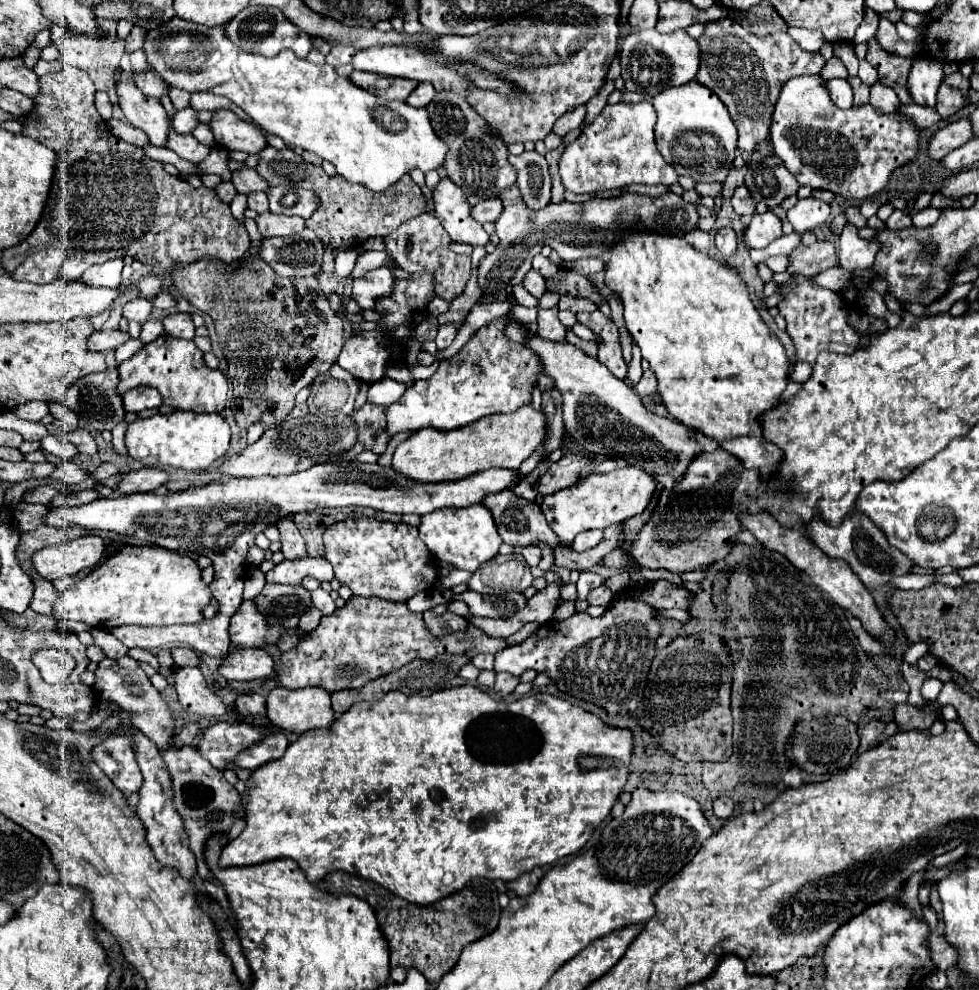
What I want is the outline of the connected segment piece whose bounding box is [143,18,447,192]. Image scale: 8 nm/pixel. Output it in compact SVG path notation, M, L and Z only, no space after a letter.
M173 18L169 24L163 24L159 28L151 28L145 36L143 52L149 66L171 86L187 92L211 92L227 96L247 114L251 114L251 118L263 130L283 138L287 146L299 146L303 150L319 154L323 160L331 162L337 168L339 176L343 176L347 182L361 184L373 192L387 190L413 168L429 172L439 170L445 164L447 146L433 132L425 108L413 108L401 100L377 98L357 88L349 78L337 76L329 64L323 64L321 68L297 58L291 50L283 50L275 58L245 54L237 50L231 40L227 40L225 26L217 26L213 30L181 18Z

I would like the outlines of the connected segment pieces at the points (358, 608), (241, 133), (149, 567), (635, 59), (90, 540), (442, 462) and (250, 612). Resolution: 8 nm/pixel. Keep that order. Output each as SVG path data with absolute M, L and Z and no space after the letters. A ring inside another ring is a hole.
M349 598L343 608L337 608L331 616L323 616L317 630L309 632L307 636L299 638L299 644L287 652L281 654L279 660L279 672L277 682L285 688L307 688L307 686L319 686L327 692L337 690L353 690L363 688L367 682L377 680L381 676L387 676L391 672L397 672L405 664L413 660L433 660L437 654L465 654L467 658L473 658L475 654L489 652L497 654L507 646L501 638L489 638L483 630L477 630L473 624L467 624L467 630L453 632L445 636L433 636L423 622L423 616L417 612L411 612L407 604L403 602L381 602L381 598Z
M227 108L215 110L209 126L213 130L215 144L219 148L241 150L247 154L259 154L267 146L267 140L259 132L259 128L243 122L241 118L237 118L237 114L233 114Z
M125 544L117 548L113 556L109 556L103 564L99 564L87 578L73 582L55 604L55 616L59 620L81 620L91 628L111 630L123 624L135 626L173 626L173 624L197 624L201 622L203 610L211 602L211 590L201 580L201 568L189 556L183 556L175 550L167 550L161 546L131 546Z
M633 30L621 50L621 78L625 88L653 98L671 86L683 86L695 80L699 70L699 46L685 30L661 34L657 30Z
M87 534L69 542L41 548L33 554L33 566L45 580L73 576L83 568L95 566L105 552L105 542L97 534Z
M523 406L511 414L495 414L481 418L465 428L449 432L421 428L409 440L401 442L393 452L393 470L415 482L453 482L491 468L519 468L545 440L545 416Z
M245 600L231 618L231 642L245 648L261 648L263 644L275 644L283 630L279 626L267 626L263 614L255 602Z

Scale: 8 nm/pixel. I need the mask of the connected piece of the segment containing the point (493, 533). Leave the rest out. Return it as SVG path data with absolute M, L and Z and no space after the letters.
M473 504L467 508L441 508L429 512L421 516L419 536L437 560L453 564L455 568L467 572L475 572L479 564L491 560L499 552L499 546L503 544L493 522L493 516L483 504Z

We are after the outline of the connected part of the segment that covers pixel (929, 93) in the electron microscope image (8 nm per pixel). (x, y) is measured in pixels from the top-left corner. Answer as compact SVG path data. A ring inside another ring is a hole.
M917 56L913 60L913 68L909 72L907 90L915 104L935 108L935 94L943 80L943 64L925 56Z

